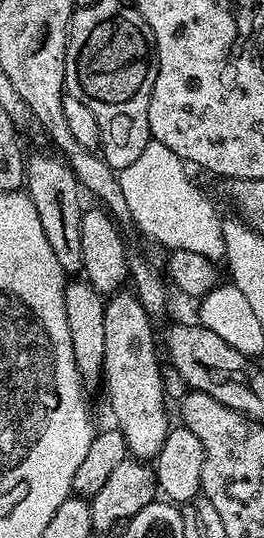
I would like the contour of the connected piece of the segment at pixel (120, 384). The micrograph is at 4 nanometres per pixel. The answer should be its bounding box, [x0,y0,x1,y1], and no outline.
[102,288,172,460]

